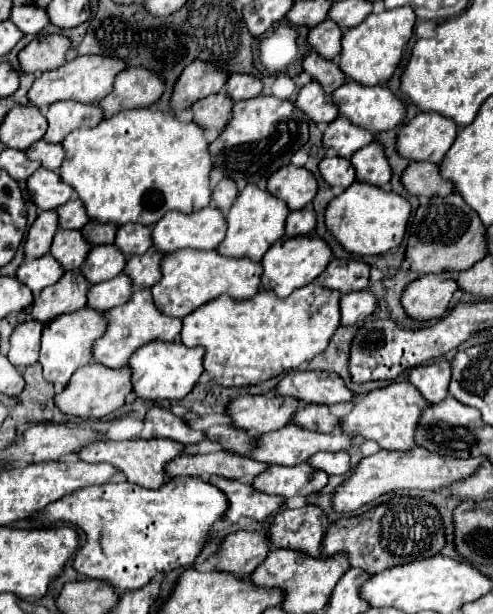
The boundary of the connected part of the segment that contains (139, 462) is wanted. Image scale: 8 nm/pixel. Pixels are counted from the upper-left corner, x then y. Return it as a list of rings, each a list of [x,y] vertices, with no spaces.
[[[154,438],[154,440],[126,440],[126,442],[114,442],[114,440],[106,440],[106,442],[94,442],[84,446],[78,456],[84,462],[108,462],[114,468],[118,468],[120,472],[126,474],[128,482],[138,484],[142,488],[160,488],[168,482],[168,474],[166,474],[166,464],[172,462],[174,458],[184,454],[184,446],[180,446],[180,442],[172,442],[166,438]]]

